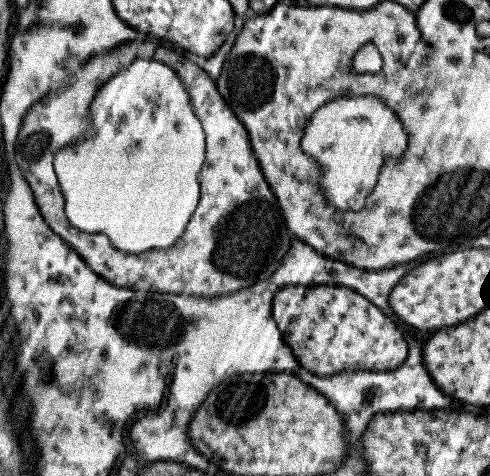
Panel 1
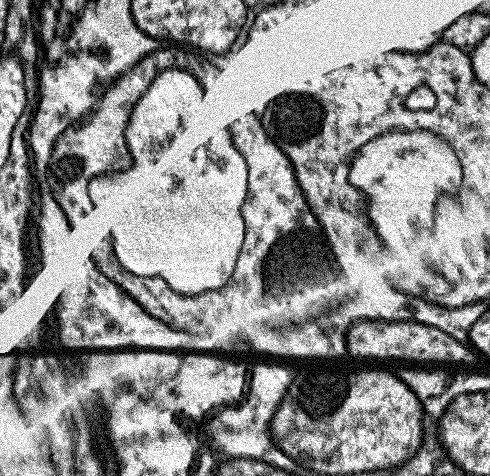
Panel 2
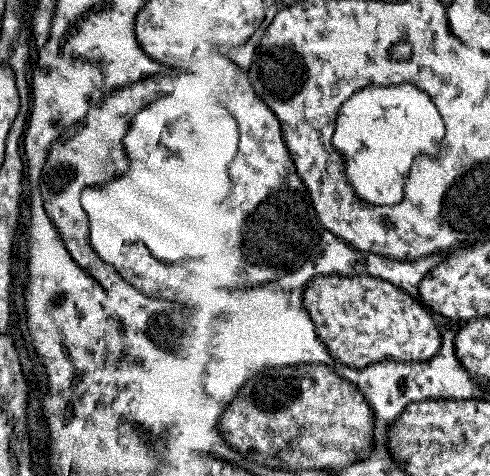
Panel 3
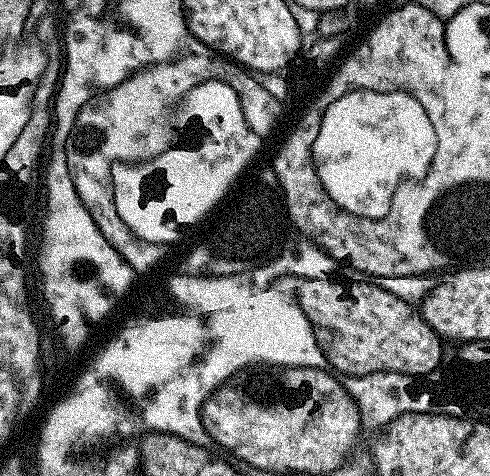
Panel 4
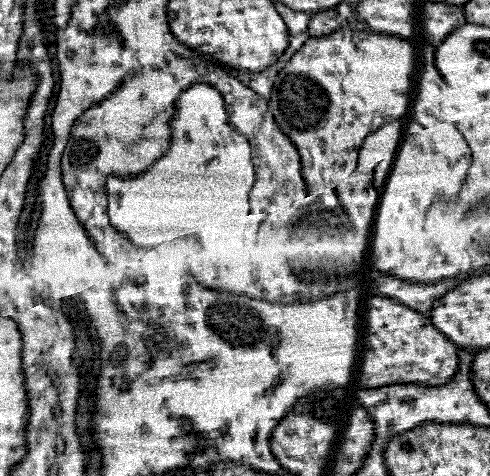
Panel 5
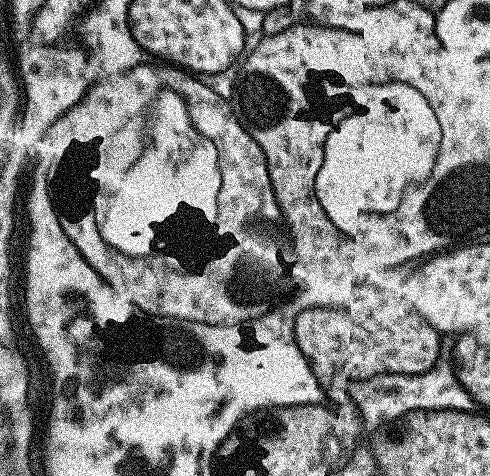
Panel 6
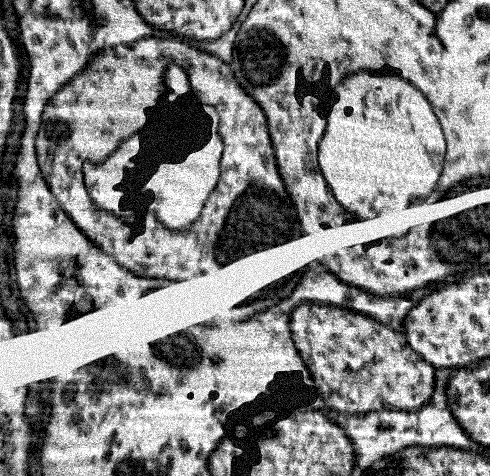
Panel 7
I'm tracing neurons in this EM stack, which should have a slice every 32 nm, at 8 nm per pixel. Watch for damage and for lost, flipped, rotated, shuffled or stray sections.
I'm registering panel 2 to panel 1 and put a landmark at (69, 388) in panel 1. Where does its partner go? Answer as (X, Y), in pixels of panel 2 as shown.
(147, 393)

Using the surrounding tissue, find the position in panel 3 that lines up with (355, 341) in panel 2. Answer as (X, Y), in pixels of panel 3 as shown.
(314, 297)

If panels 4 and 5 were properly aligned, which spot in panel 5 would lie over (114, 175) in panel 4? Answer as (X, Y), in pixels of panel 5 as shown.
(109, 187)

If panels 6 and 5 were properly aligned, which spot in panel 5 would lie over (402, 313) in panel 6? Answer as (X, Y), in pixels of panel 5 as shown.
(416, 326)

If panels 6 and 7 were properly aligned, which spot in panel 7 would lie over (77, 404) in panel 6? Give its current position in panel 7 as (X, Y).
(76, 409)

